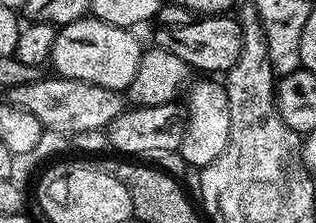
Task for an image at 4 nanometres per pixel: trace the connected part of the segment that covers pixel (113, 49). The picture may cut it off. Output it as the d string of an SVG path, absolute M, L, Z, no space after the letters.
M80 18L57 30L49 50L50 63L52 61L61 78L86 81L121 92L127 90L141 65L144 47L134 36L131 30L116 28L102 20Z

